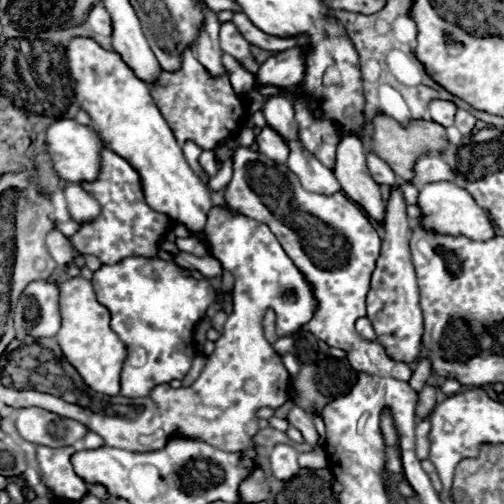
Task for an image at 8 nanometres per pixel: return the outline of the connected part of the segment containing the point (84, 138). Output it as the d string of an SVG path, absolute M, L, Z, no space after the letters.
M60 119L52 123L46 131L46 149L54 163L54 171L60 179L70 183L82 183L82 181L94 181L100 171L100 149L102 141L98 133L94 133L90 127L84 127L76 123L74 119Z

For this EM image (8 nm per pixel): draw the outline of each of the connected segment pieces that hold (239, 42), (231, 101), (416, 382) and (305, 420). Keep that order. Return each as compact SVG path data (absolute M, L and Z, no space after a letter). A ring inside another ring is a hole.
M232 21L222 23L220 27L220 49L228 55L232 55L236 61L244 63L244 67L256 75L258 71L258 63L254 61L252 53L250 53L250 43L240 35L240 31L234 27Z
M192 47L184 49L178 71L162 71L158 79L150 83L150 93L180 145L192 141L200 149L216 149L222 141L238 135L244 123L246 103L234 93L228 73L218 77L208 75Z
M420 357L416 363L414 363L414 373L412 373L412 379L408 381L416 391L420 391L426 383L426 379L430 377L430 371L432 371L432 363L428 357Z
M294 405L294 407L290 409L290 425L296 427L296 429L304 435L304 441L306 441L306 443L310 443L310 445L316 445L316 443L318 443L320 435L318 435L318 431L316 431L314 423L312 423L312 417L310 417L302 407Z

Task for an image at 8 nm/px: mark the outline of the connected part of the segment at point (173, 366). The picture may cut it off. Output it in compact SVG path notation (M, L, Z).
M128 257L116 265L102 265L94 277L92 287L98 301L112 313L112 329L126 343L127 357L122 368L122 389L124 397L144 397L150 395L152 387L160 383L170 383L172 379L182 379L186 367L180 361L192 361L196 355L194 329L204 317L206 309L214 301L214 289L208 279L184 277L176 263L164 259L146 259L146 257Z

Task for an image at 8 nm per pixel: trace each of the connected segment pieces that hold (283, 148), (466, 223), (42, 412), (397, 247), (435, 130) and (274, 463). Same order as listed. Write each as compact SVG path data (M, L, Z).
M264 127L260 131L260 135L256 137L256 143L260 147L260 153L268 155L270 159L274 159L278 163L288 161L288 143L284 143L284 137L280 133L272 131L272 127Z
M438 181L438 183L428 183L420 189L418 193L418 201L416 201L418 209L420 209L420 219L418 225L424 227L426 231L434 231L434 233L442 233L442 235L452 235L452 237L468 237L472 241L488 241L496 235L494 225L490 221L490 217L486 215L486 211L482 211L476 201L472 199L472 195L464 189L460 189L458 185L450 183L450 181Z
M40 407L18 409L16 429L26 441L46 447L74 445L88 433L88 429L82 423L60 417Z
M392 189L388 207L386 207L386 219L384 219L384 239L382 239L382 253L376 265L376 271L372 275L372 285L368 291L368 319L372 321L372 327L378 335L380 345L386 349L386 353L404 363L414 363L420 355L422 347L422 311L418 303L418 283L416 273L410 261L410 219L406 217L406 201L402 197L400 189Z
M376 113L372 117L372 125L374 125L374 133L372 133L374 153L380 159L384 159L398 177L406 181L412 179L412 165L422 153L444 151L444 147L448 145L446 129L440 127L440 123L432 123L426 119L412 119L408 125L400 125L396 119L388 117L386 113Z
M276 445L270 455L270 469L276 479L288 481L298 473L298 453L290 445Z

